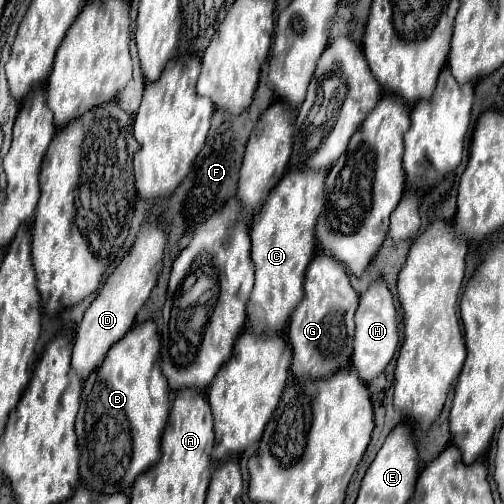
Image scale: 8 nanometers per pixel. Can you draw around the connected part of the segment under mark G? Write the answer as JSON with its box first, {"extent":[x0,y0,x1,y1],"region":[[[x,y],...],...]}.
{"extent":[289,253,359,379],"region":[[[325,253],[315,255],[309,263],[303,291],[305,295],[289,321],[289,341],[293,347],[291,371],[299,379],[329,377],[337,369],[345,367],[351,359],[355,333],[353,313],[359,305],[359,295],[351,289],[345,267]]]}

